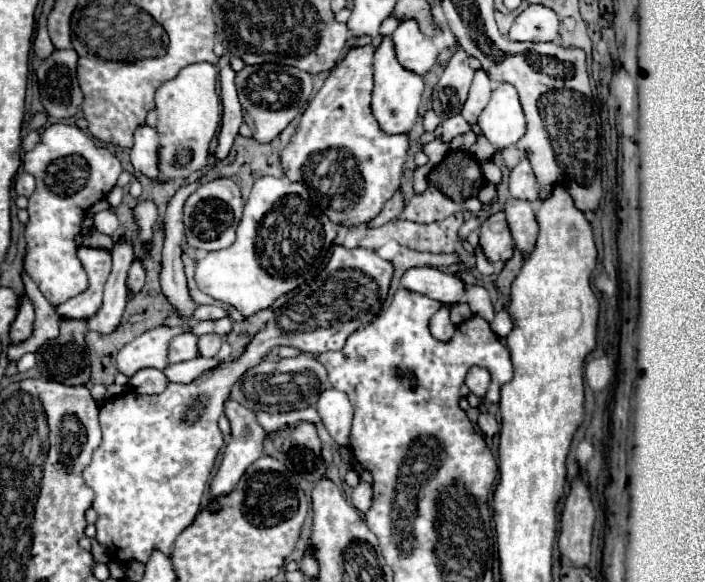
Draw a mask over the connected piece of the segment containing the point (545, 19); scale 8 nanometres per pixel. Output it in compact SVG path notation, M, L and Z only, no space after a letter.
M529 5L509 29L511 41L557 41L559 39L559 17L549 7Z

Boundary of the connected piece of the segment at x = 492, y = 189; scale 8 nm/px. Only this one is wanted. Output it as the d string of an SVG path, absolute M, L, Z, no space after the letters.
M486 182L479 190L478 199L482 204L491 204L496 201L496 186Z

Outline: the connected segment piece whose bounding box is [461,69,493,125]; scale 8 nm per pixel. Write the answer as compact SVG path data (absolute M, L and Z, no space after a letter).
M477 69L475 77L473 77L473 83L471 83L471 89L469 89L469 97L467 97L465 107L461 111L461 115L467 119L469 125L477 121L481 109L487 105L487 101L491 97L491 91L493 91L491 79L485 75L483 69Z

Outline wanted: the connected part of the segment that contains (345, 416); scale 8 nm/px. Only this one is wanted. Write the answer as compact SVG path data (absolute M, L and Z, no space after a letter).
M333 387L325 389L317 401L317 413L321 417L321 423L329 431L329 435L337 443L349 445L353 407L351 407L347 395L343 391L333 389Z

